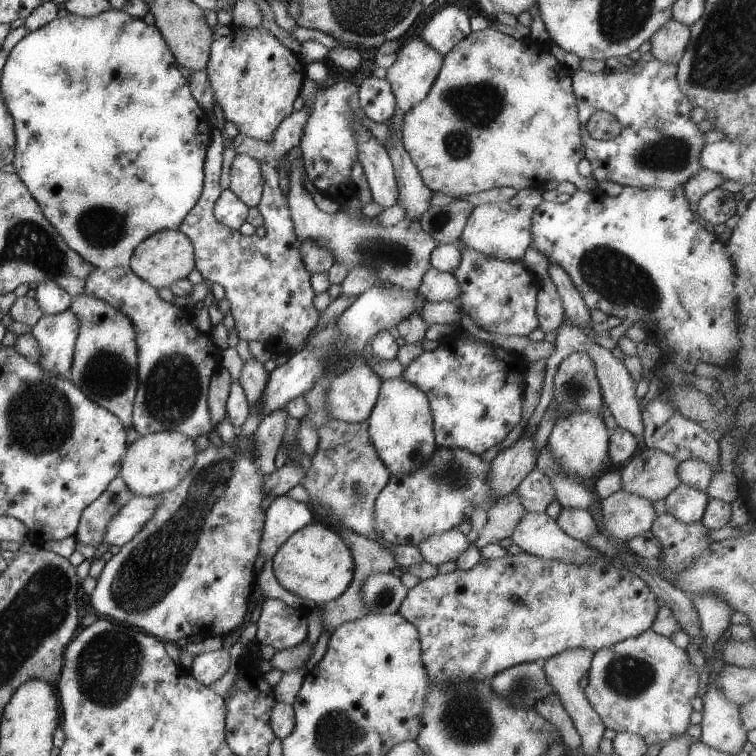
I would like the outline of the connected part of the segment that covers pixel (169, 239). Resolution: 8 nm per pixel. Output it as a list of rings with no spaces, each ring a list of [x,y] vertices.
[[[177,229],[158,230],[135,245],[128,266],[136,277],[144,280],[155,290],[169,288],[170,284],[185,279],[194,268],[194,252],[191,241]]]

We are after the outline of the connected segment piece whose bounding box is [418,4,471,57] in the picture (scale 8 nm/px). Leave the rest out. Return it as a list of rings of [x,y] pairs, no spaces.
[[[449,4],[431,16],[418,36],[444,57],[471,32],[470,17],[470,11],[457,7],[455,4]]]

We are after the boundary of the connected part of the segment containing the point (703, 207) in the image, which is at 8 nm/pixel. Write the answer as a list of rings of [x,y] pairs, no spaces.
[[[717,186],[698,198],[695,212],[704,221],[716,226],[719,223],[725,223],[730,216],[735,214],[735,204],[733,194]]]

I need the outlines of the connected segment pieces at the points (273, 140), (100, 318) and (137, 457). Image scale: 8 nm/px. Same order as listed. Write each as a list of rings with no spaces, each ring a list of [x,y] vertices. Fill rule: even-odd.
[[[305,105],[296,112],[291,111],[279,122],[272,137],[266,141],[237,133],[231,138],[234,151],[237,155],[249,155],[260,162],[274,164],[298,144],[307,117],[308,108]]]
[[[87,293],[74,297],[68,309],[75,315],[79,326],[67,378],[91,402],[111,411],[124,427],[131,427],[138,366],[135,331],[129,317]]]
[[[159,431],[140,436],[125,449],[118,475],[135,495],[148,497],[171,490],[191,470],[199,452],[193,439],[175,431]]]

